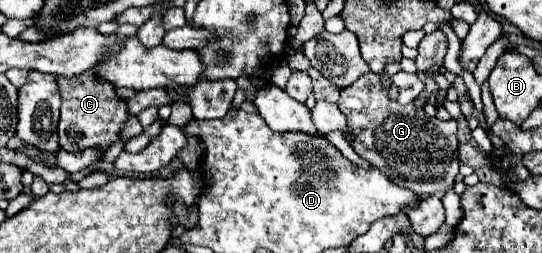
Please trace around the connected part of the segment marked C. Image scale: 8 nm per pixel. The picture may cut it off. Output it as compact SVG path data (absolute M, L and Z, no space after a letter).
M95 67L83 71L83 75L59 77L61 89L61 119L59 119L59 147L65 151L77 151L87 147L107 149L117 141L119 125L129 117L127 103L117 97L115 87L95 75Z

